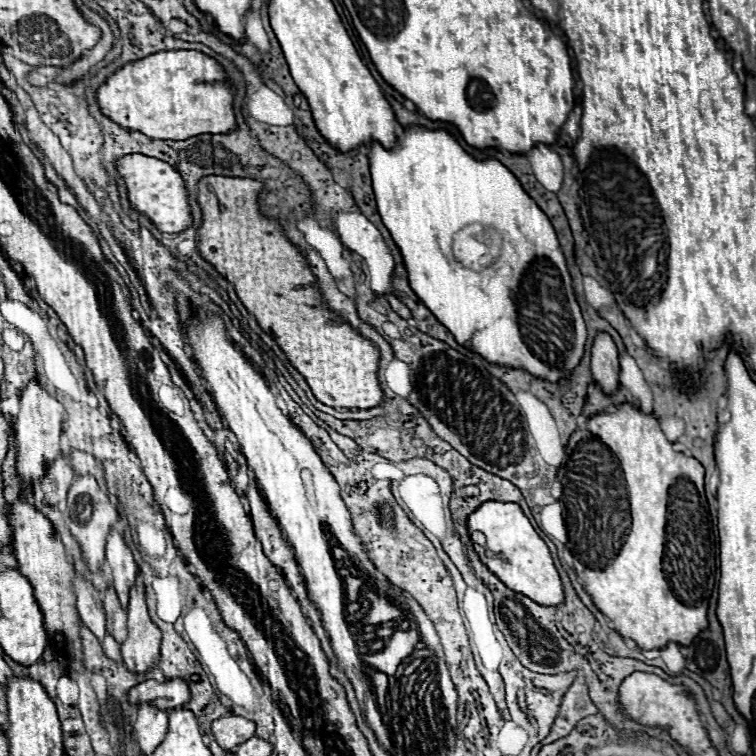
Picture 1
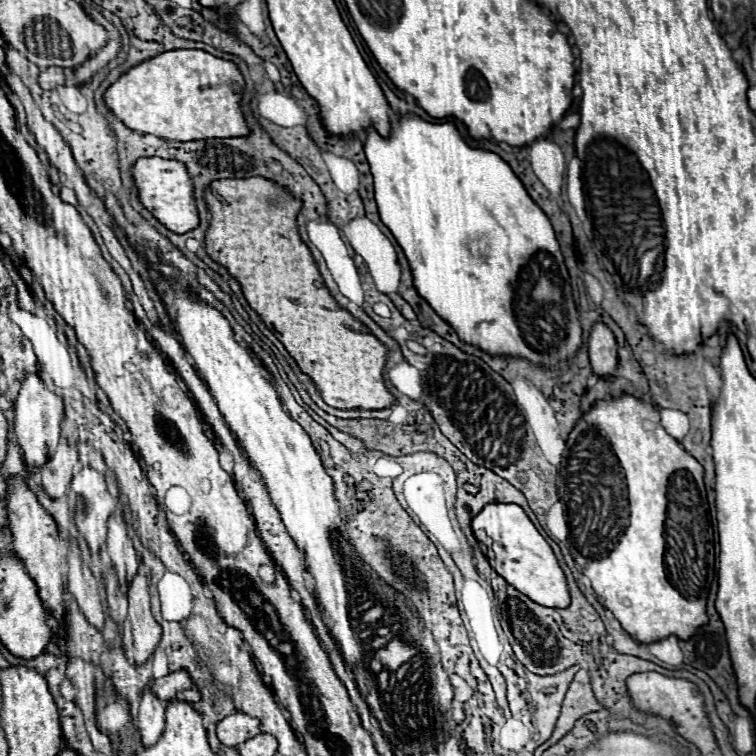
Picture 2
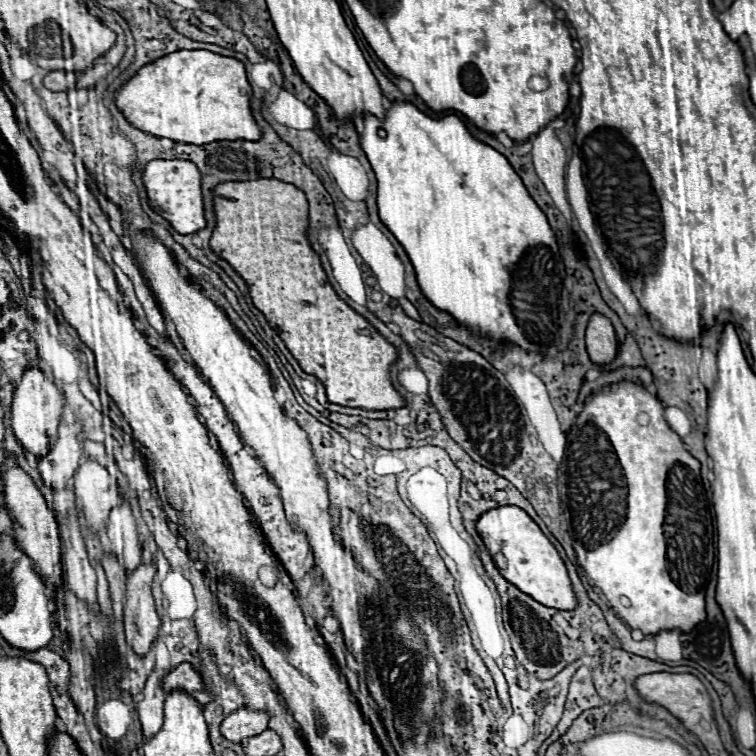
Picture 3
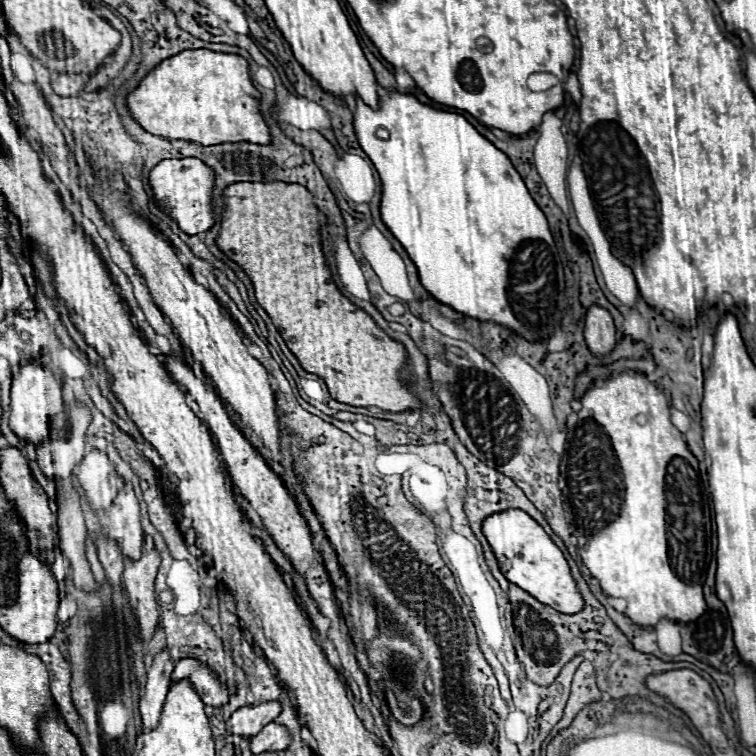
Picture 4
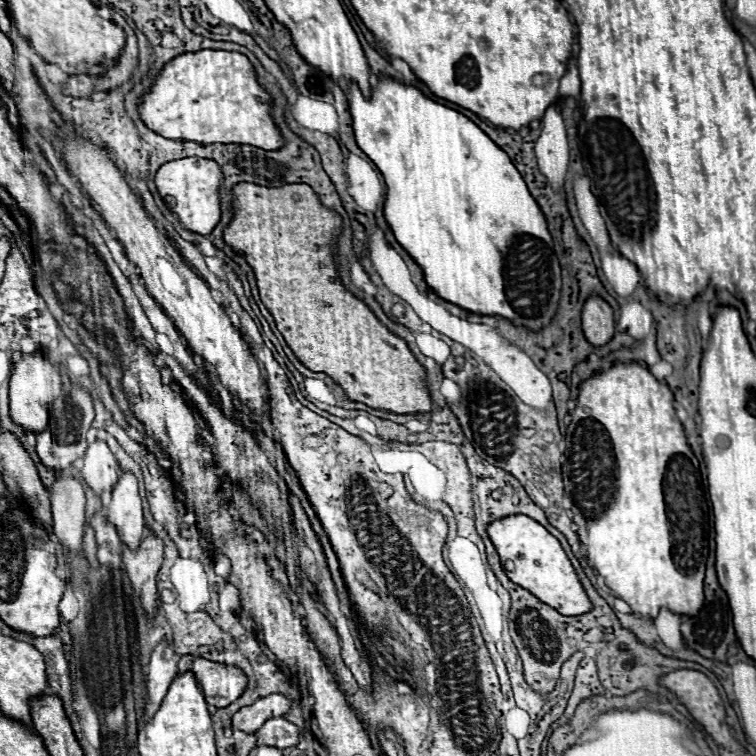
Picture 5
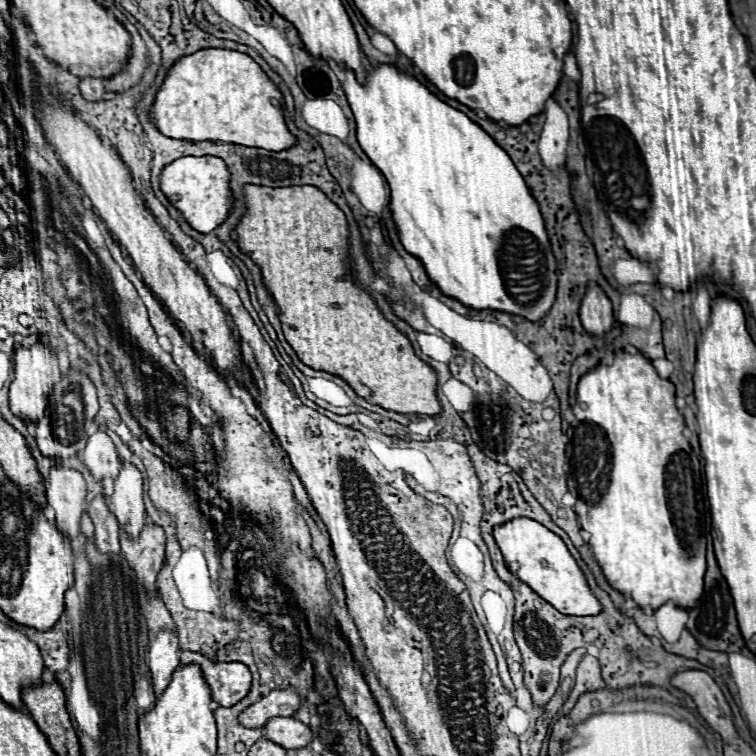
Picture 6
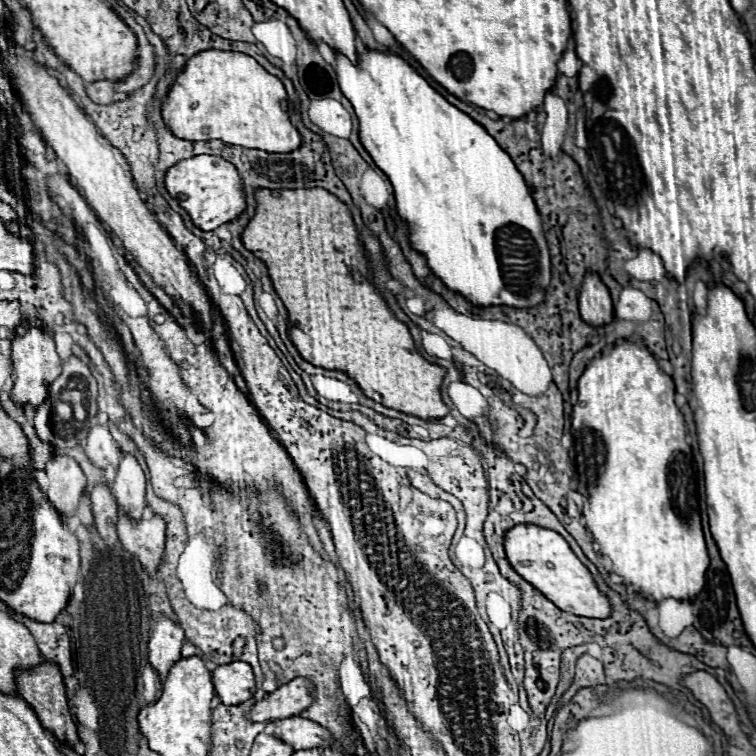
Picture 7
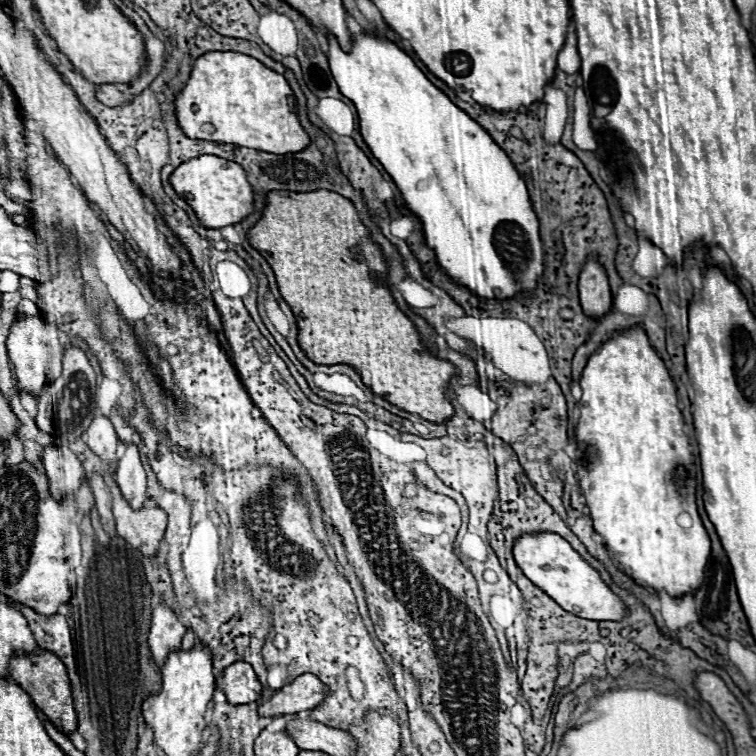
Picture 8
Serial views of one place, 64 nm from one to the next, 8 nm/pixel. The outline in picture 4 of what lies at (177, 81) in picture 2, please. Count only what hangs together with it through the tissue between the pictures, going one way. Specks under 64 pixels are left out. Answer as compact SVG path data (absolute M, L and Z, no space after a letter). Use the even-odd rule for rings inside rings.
M184 50L158 64L140 86L128 94L128 108L146 132L162 138L202 142L202 146L210 146L210 142L252 142L268 146L272 144L272 136L260 114L260 98L262 94L254 88L248 62L242 56L212 50Z

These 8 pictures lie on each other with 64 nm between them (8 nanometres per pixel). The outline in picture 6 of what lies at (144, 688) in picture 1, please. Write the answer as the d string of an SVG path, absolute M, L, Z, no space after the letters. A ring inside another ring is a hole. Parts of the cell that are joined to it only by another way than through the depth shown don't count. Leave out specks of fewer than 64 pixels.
M182 650L180 652L180 662L190 664L196 662L200 664L204 678L212 690L212 700L218 702L220 706L234 706L246 694L250 692L252 686L252 674L246 664L242 662L216 662L212 664L208 658L204 658L198 652L192 650Z

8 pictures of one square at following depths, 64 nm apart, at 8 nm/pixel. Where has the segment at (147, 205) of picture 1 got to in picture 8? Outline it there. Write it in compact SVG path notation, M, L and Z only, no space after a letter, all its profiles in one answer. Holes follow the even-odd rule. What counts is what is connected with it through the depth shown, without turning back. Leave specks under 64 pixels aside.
M204 154L198 158L192 158L188 162L182 162L170 176L170 182L174 190L186 198L186 202L194 208L198 220L206 228L224 228L234 226L246 220L250 214L254 214L254 188L248 182L246 170L232 162L224 160L220 156Z

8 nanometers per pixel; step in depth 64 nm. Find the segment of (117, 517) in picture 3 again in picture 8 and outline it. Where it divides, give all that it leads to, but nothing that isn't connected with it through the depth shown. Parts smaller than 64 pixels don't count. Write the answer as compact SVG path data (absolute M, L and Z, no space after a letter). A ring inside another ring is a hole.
M128 444L124 456L118 462L116 468L116 482L122 492L122 496L130 502L132 508L140 508L148 496L146 496L146 472L140 462L140 454L136 444Z

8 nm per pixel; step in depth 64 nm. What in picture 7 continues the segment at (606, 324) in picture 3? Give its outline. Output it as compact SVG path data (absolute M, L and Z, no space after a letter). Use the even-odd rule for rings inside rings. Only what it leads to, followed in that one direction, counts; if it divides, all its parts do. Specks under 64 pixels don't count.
M596 272L584 276L580 290L580 314L590 326L604 326L614 318L610 292Z

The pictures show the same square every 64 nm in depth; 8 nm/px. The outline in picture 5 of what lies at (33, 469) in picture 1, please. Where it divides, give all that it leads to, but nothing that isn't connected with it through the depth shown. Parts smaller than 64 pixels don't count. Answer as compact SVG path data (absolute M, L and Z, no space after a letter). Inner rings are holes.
M22 354L14 364L14 374L10 378L10 416L16 424L20 424L26 432L42 432L48 424L48 414L52 408L52 402L62 396L62 382L60 374L54 368L54 364L42 354Z

